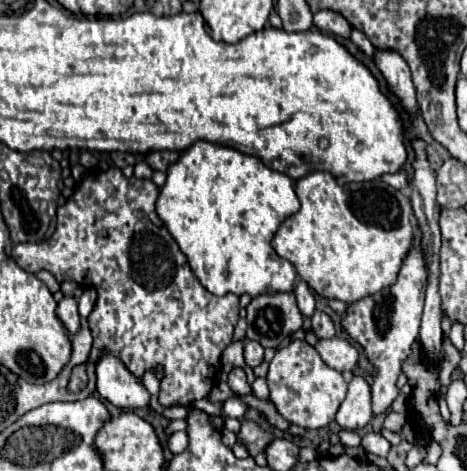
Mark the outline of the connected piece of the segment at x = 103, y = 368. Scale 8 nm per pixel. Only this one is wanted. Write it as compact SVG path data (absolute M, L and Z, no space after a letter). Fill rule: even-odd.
M104 351L96 361L96 391L102 399L110 401L120 409L148 407L150 395L138 377L128 373L126 365Z

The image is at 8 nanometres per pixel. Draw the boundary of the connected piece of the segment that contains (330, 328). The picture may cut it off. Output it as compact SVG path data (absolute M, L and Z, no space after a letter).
M316 311L312 315L312 331L316 333L318 339L332 339L334 337L334 323L326 313Z

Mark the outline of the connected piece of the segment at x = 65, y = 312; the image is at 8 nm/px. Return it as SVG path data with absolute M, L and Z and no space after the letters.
M64 297L58 303L58 317L64 323L64 327L68 329L70 335L80 331L80 315L78 315L78 305L72 297Z

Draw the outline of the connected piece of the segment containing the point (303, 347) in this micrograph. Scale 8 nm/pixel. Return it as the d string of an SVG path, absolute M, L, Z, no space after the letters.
M292 341L290 345L276 351L274 359L270 361L266 379L270 385L272 403L276 405L280 415L288 423L300 425L306 429L326 427L334 419L340 403L344 401L346 387L348 387L342 373L336 369L330 369L320 359L316 349L306 341Z

